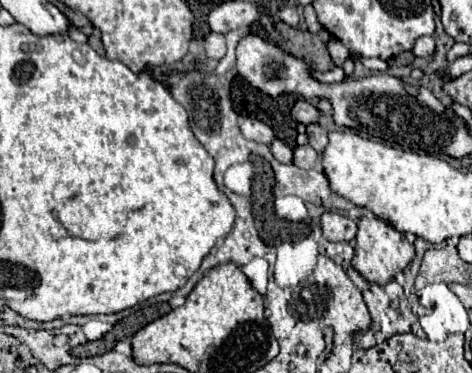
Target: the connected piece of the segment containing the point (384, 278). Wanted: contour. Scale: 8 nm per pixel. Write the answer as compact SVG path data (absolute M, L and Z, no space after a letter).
M372 216L372 218L360 218L358 220L358 234L356 234L356 254L352 260L352 266L374 284L386 284L392 280L398 272L402 272L410 260L414 258L414 246L406 240L402 232L398 232L392 224L386 220Z

